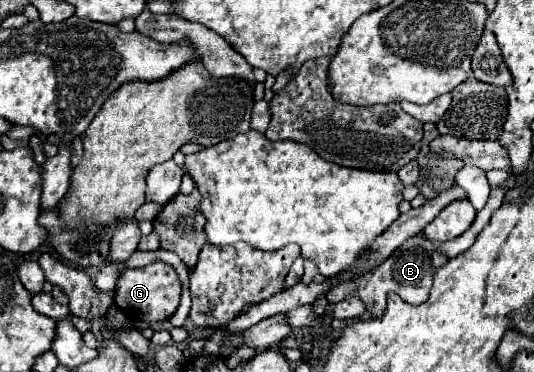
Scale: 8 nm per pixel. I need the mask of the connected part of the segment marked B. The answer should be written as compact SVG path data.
M418 247L418 249L396 249L384 263L382 267L374 269L368 275L362 275L354 281L342 283L334 289L330 289L326 293L326 301L330 305L336 305L340 301L344 301L346 297L358 297L364 301L368 313L372 317L382 317L382 313L386 311L386 295L388 293L396 293L400 295L406 303L422 303L428 299L428 291L432 287L432 279L436 275L436 271L448 261L446 255L442 255L440 251L432 249L432 247Z

